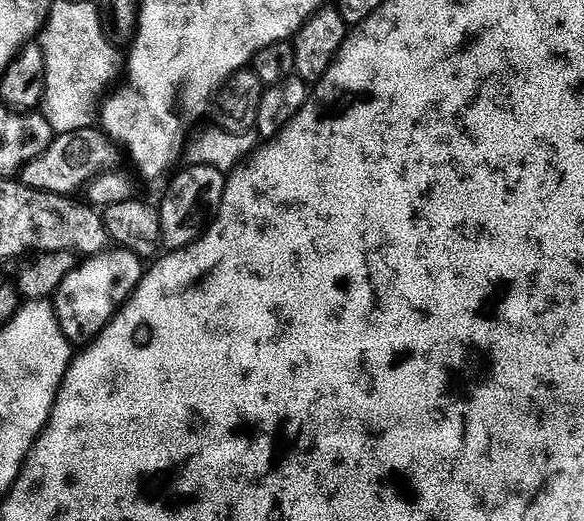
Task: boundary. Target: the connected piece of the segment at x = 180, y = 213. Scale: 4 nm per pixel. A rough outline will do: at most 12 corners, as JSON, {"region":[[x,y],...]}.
{"region":[[188,166],[159,202],[166,250],[185,249],[219,215],[226,174]]}

